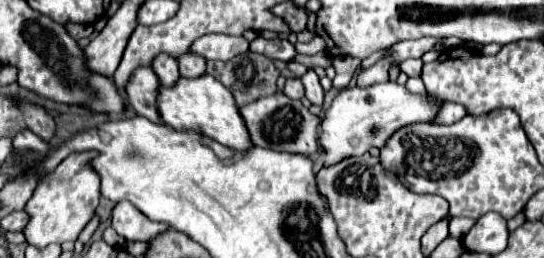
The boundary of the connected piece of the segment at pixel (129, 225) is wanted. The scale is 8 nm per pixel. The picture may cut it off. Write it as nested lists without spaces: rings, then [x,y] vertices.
[[[127,200],[119,202],[113,208],[113,222],[111,222],[111,226],[125,240],[143,240],[143,242],[149,242],[155,236],[159,236],[165,230],[169,230],[169,226],[165,226],[163,222],[153,222],[153,220],[145,218],[145,214],[141,214]]]

